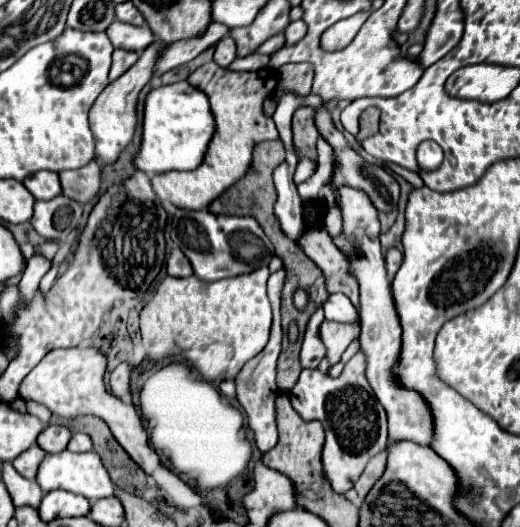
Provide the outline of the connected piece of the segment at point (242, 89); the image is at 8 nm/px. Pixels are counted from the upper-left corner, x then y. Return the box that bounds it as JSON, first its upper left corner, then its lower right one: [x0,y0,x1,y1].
[151,62,279,208]

